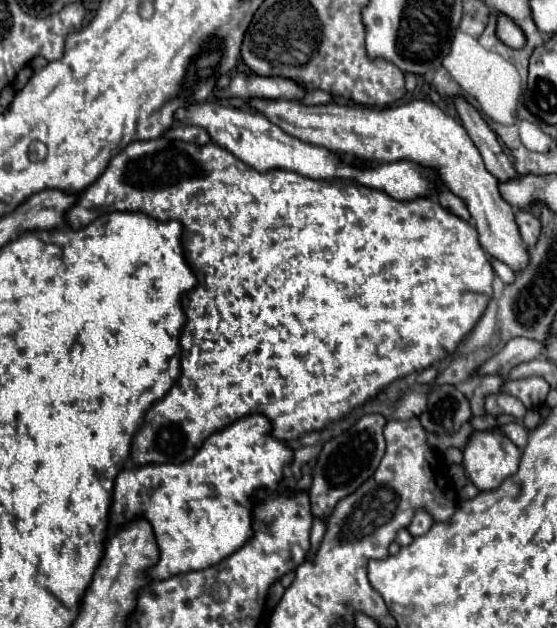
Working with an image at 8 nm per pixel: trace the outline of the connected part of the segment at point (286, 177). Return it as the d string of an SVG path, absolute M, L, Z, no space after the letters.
M156 138L148 142L132 142L120 154L116 154L106 172L88 186L76 206L68 212L68 224L72 228L82 228L94 222L100 214L112 210L126 210L126 212L144 212L156 220L170 220L176 218L184 224L184 240L186 240L186 260L192 272L198 278L196 290L184 296L184 312L188 316L188 328L182 332L182 376L170 388L170 392L150 406L144 416L144 424L136 432L132 440L132 460L138 466L146 464L166 464L166 462L186 462L190 460L204 440L214 432L224 430L232 422L250 416L250 414L266 414L274 424L274 436L284 442L292 442L302 438L308 432L320 430L326 424L340 420L352 408L364 404L370 396L374 398L380 390L384 390L394 380L400 380L412 372L430 368L432 364L440 362L448 354L452 354L458 342L474 328L474 324L484 314L490 298L492 298L492 282L494 282L494 268L490 264L488 254L482 250L478 242L478 232L472 222L462 220L460 216L452 214L450 210L442 208L434 198L414 198L414 200L394 200L386 192L372 190L362 186L356 180L332 178L332 180L312 180L298 172L290 170L268 170L258 172L232 156L228 150L208 142L204 146Z

